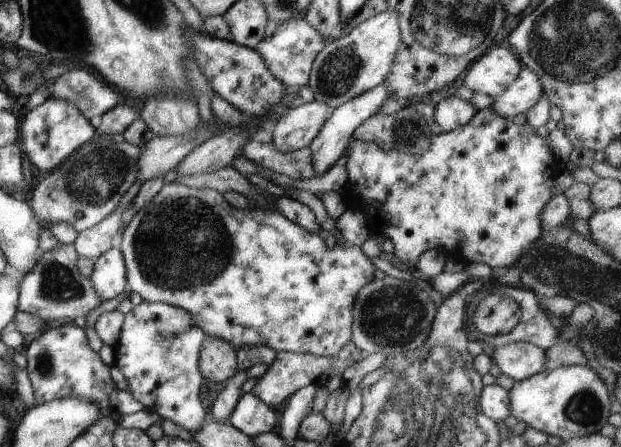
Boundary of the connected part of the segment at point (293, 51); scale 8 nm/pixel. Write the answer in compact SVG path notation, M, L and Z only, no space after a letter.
M300 16L289 19L285 23L279 23L275 33L271 37L264 38L255 49L261 55L265 67L279 79L279 82L283 83L284 86L302 88L309 82L313 61L325 45L326 43L323 43L323 37L319 31L306 23Z

